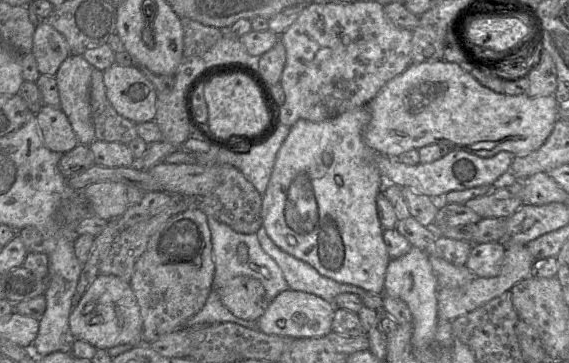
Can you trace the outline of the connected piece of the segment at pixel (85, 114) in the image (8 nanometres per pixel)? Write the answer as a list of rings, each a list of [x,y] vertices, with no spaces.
[[[69,55],[55,75],[60,109],[67,116],[78,142],[86,146],[95,141],[90,106],[92,69],[82,55]]]

